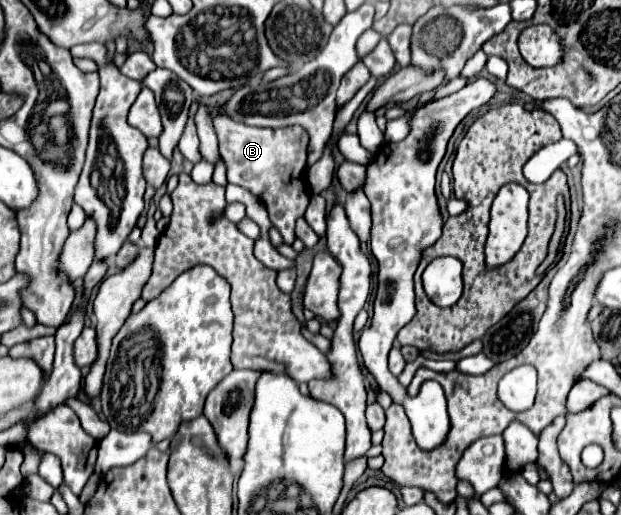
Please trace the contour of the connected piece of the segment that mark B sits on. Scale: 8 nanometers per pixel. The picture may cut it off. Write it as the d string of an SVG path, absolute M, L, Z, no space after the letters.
M226 115L214 119L218 143L220 143L220 157L226 165L228 183L236 183L248 189L252 195L262 199L268 209L272 225L282 233L284 243L292 245L294 241L294 223L300 215L304 215L310 195L304 193L306 185L296 183L304 175L306 163L306 147L308 147L308 133L300 125L292 127L250 127L244 123L236 123Z

